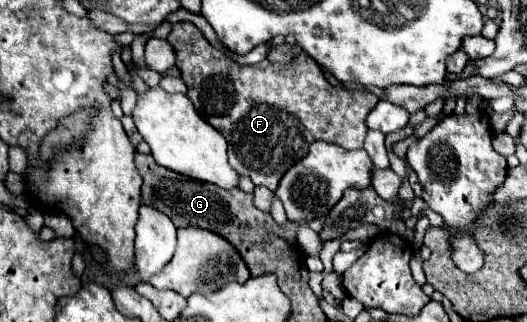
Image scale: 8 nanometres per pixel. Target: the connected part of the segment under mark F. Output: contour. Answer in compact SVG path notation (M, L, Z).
M187 21L175 23L171 27L171 33L167 35L167 41L171 41L171 47L175 51L175 65L181 69L189 101L205 121L209 121L225 135L229 143L231 167L239 175L249 177L255 185L263 185L275 191L285 171L291 169L291 165L295 165L299 159L303 159L309 151L309 145L315 141L337 143L345 149L363 147L367 135L365 117L377 105L377 95L369 91L349 91L341 87L337 89L325 79L319 65L313 65L313 61L307 59L307 53L299 53L299 57L293 57L289 63L283 65L269 61L261 61L257 65L239 65L227 59L225 53L215 49L203 37L203 33Z

